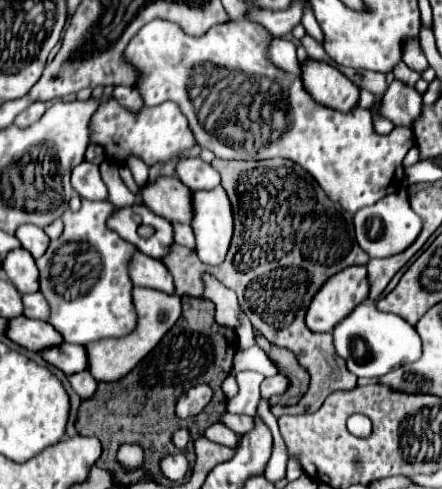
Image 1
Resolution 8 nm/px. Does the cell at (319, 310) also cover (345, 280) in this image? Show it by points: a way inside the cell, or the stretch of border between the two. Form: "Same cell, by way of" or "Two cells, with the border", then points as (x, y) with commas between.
Same cell, by way of (324, 299)

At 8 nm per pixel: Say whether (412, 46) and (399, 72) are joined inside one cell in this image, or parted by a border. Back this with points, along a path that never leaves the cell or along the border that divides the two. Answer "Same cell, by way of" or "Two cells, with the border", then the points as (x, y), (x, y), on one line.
Two cells, with the border (403, 61), (404, 63), (406, 63), (406, 65), (408, 65), (410, 69), (421, 74)

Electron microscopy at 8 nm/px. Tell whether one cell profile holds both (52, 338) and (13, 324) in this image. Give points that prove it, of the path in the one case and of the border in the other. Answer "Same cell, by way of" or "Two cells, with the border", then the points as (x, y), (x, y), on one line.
Same cell, by way of (34, 340)

